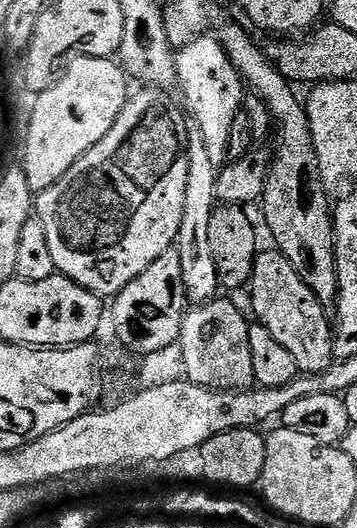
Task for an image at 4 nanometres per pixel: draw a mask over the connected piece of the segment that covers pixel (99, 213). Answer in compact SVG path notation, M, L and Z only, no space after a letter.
M140 90L144 92L133 91L129 95L126 106L122 114L118 114L118 122L110 126L110 134L98 142L82 158L74 162L58 178L56 184L49 184L43 189L44 192L37 200L34 200L34 216L42 222L42 230L46 230L46 243L50 245L50 258L54 258L54 266L57 273L66 278L70 278L78 286L90 290L96 296L101 298L115 297L116 293L121 292L127 284L134 278L138 278L148 269L153 262L159 258L162 253L176 243L176 235L182 226L182 206L186 206L186 174L188 173L188 158L186 149L188 146L188 128L186 127L186 116L179 107L172 105L172 100L167 91L164 90Z

